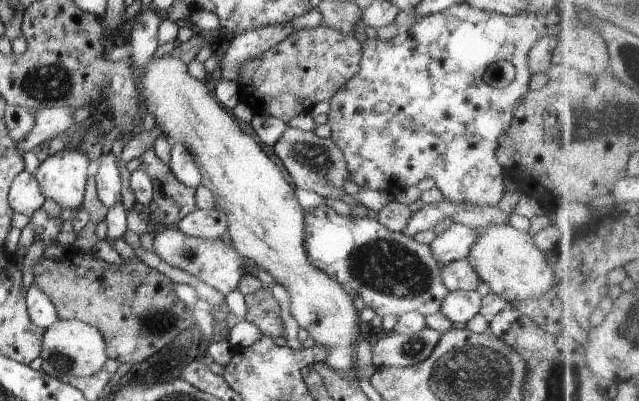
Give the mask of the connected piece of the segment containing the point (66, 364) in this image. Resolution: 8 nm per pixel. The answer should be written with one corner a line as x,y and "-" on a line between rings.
59,318
45,329
40,357
43,358
41,370
59,380
91,376
101,371
108,358
103,335
97,328
83,321

